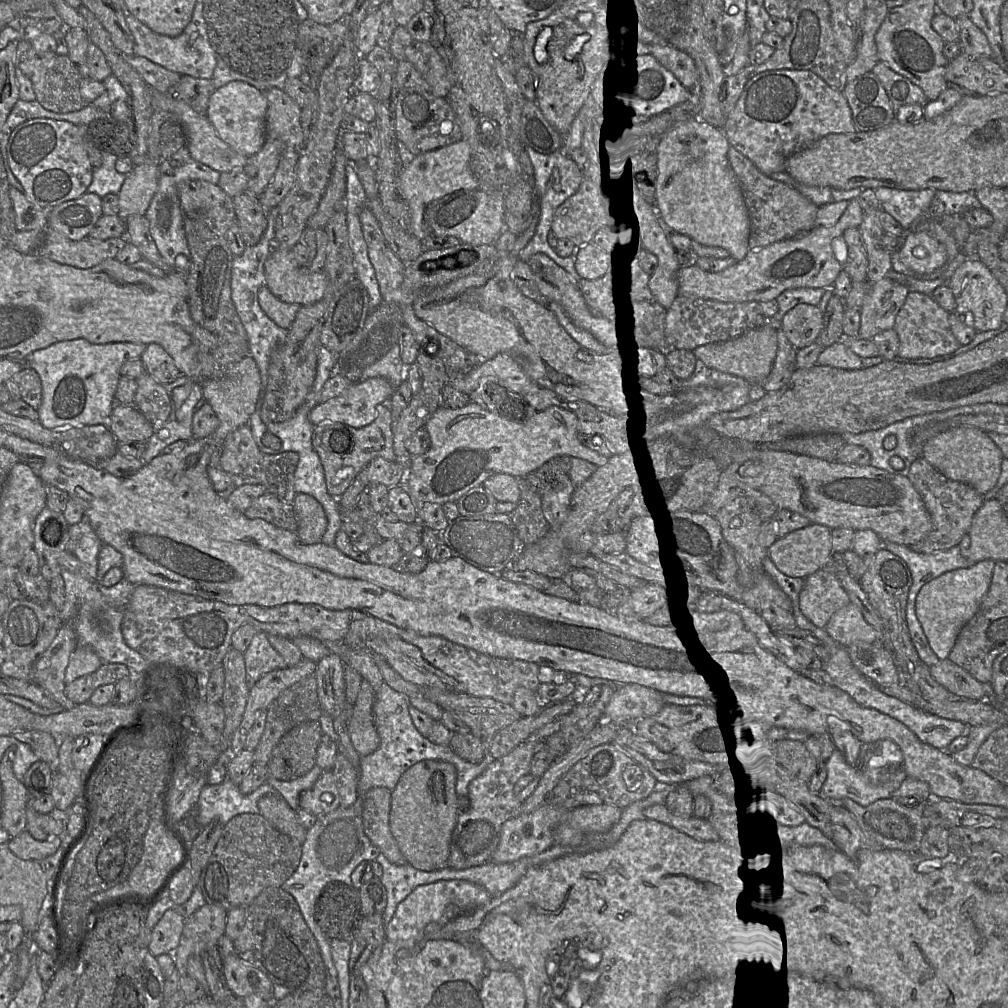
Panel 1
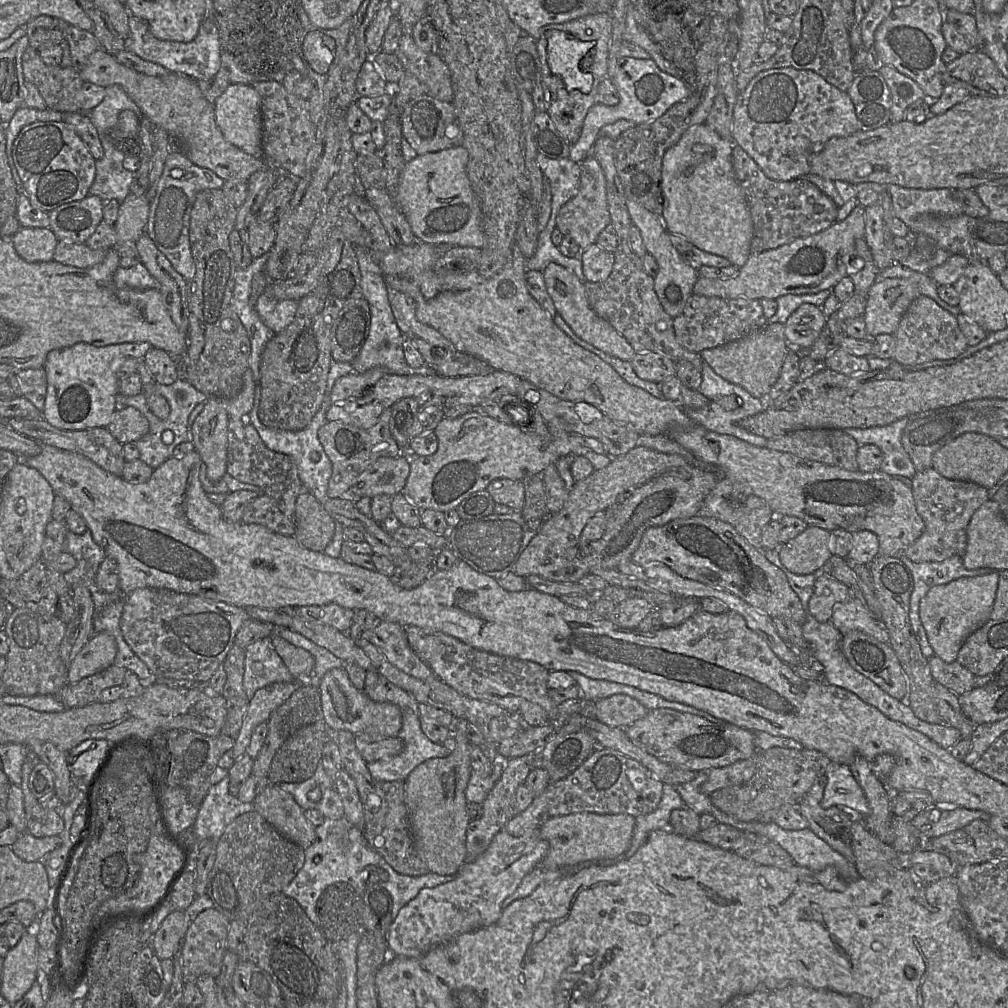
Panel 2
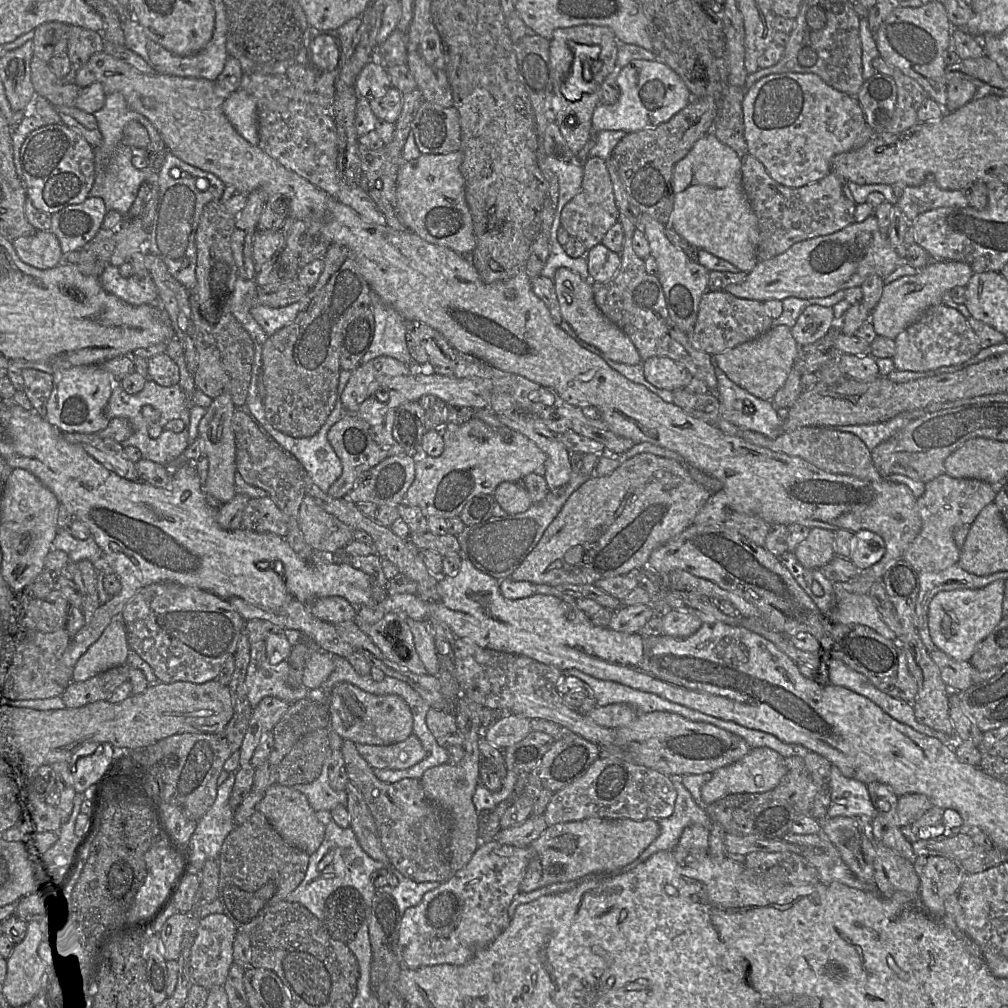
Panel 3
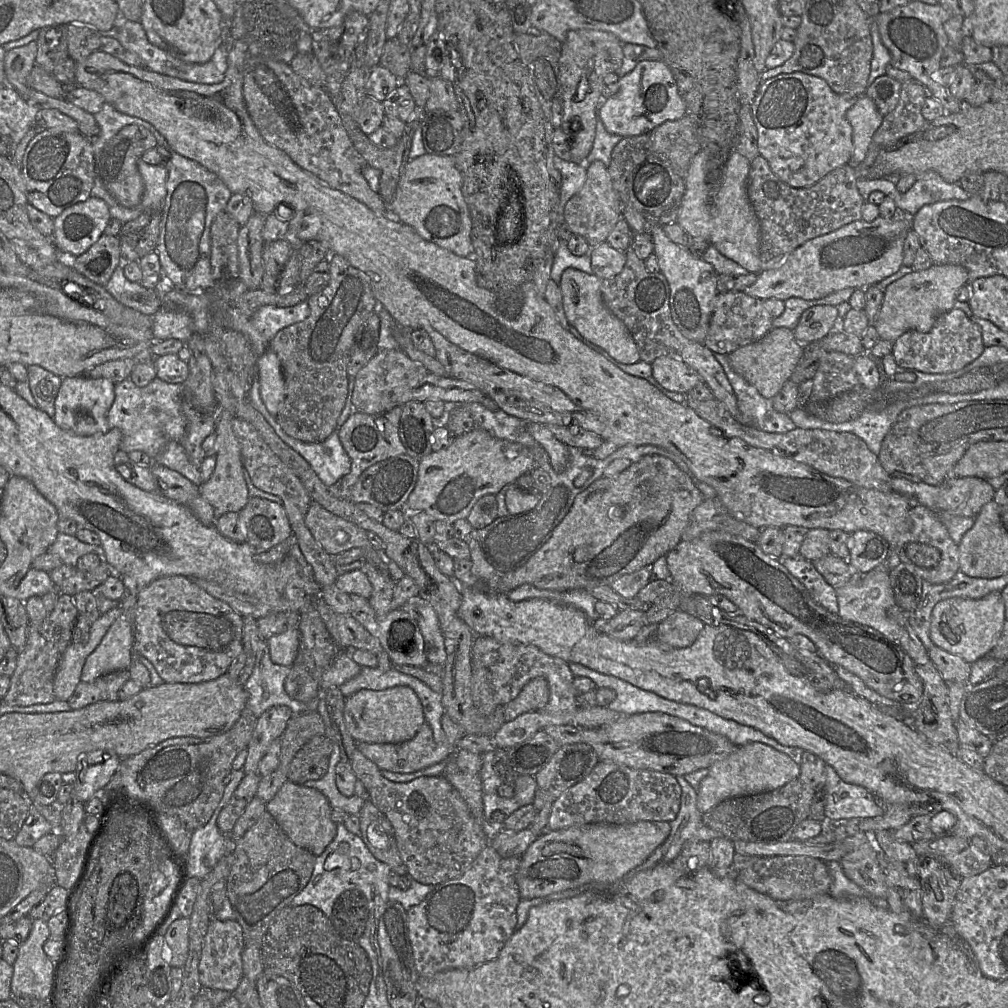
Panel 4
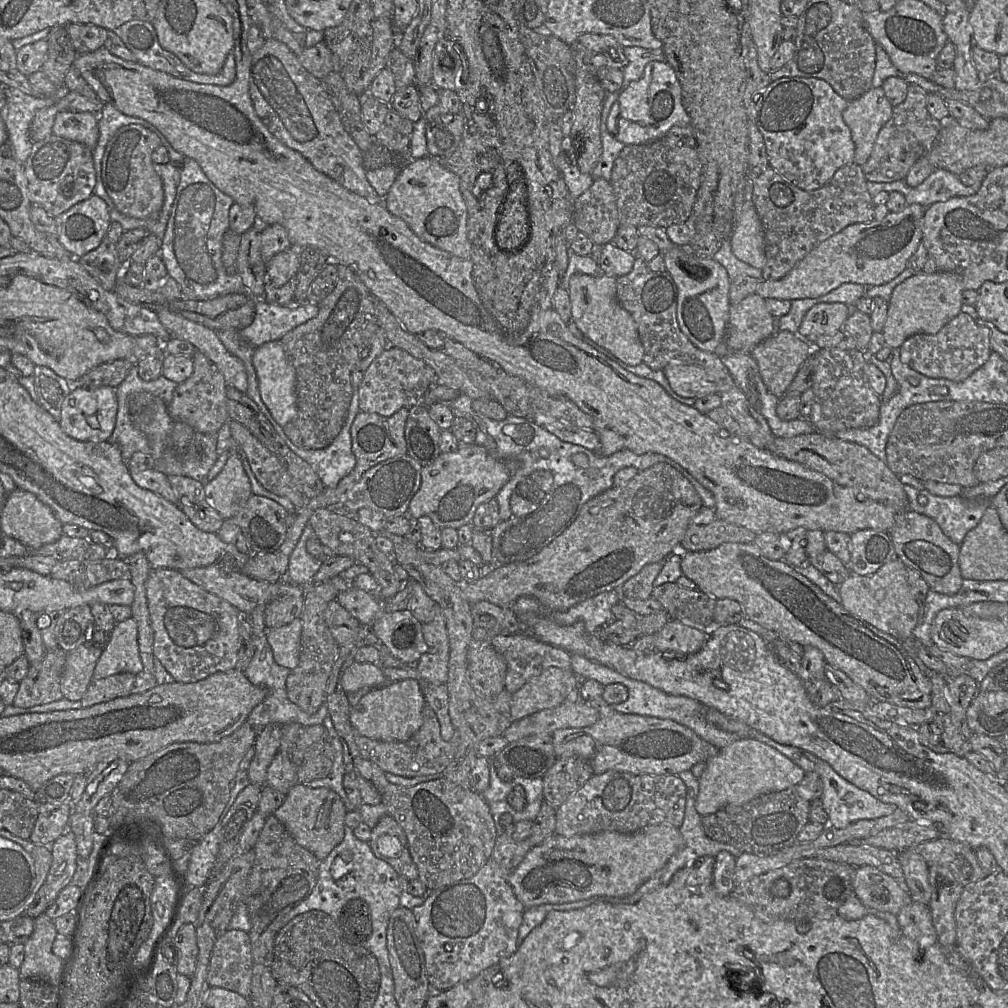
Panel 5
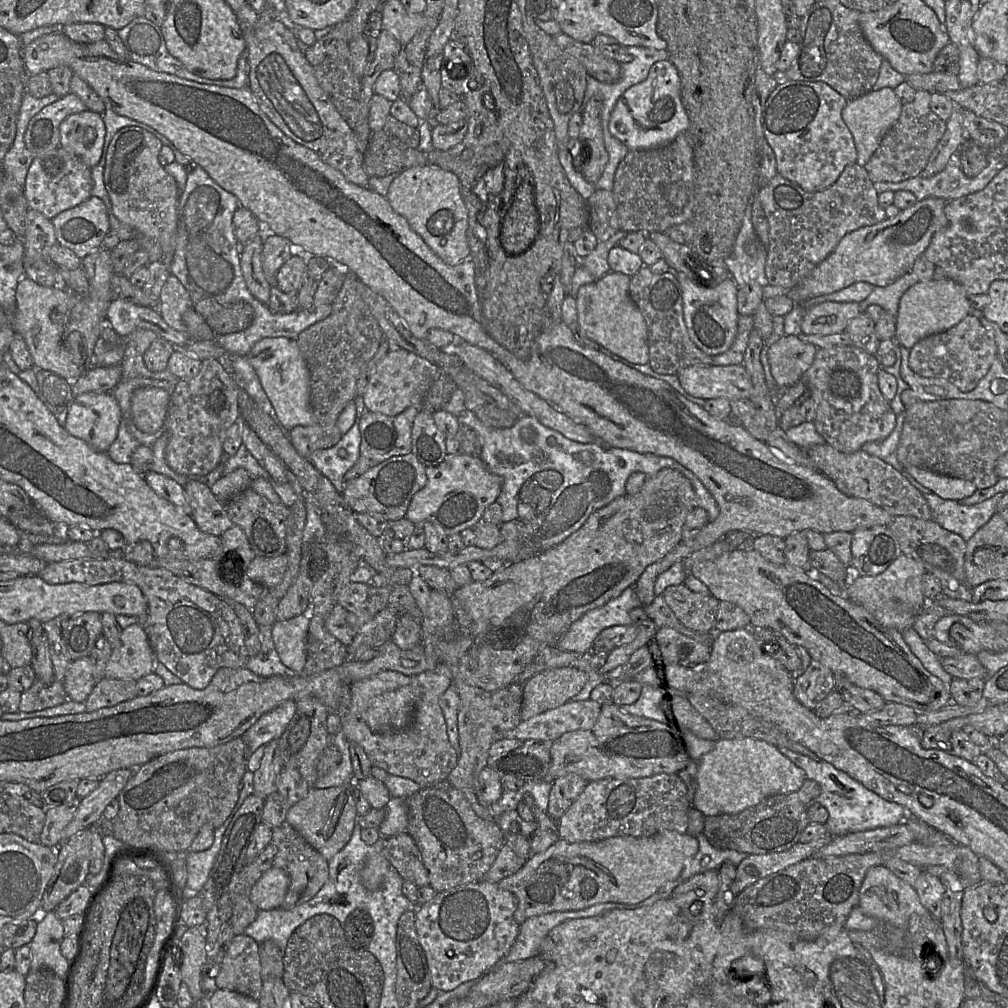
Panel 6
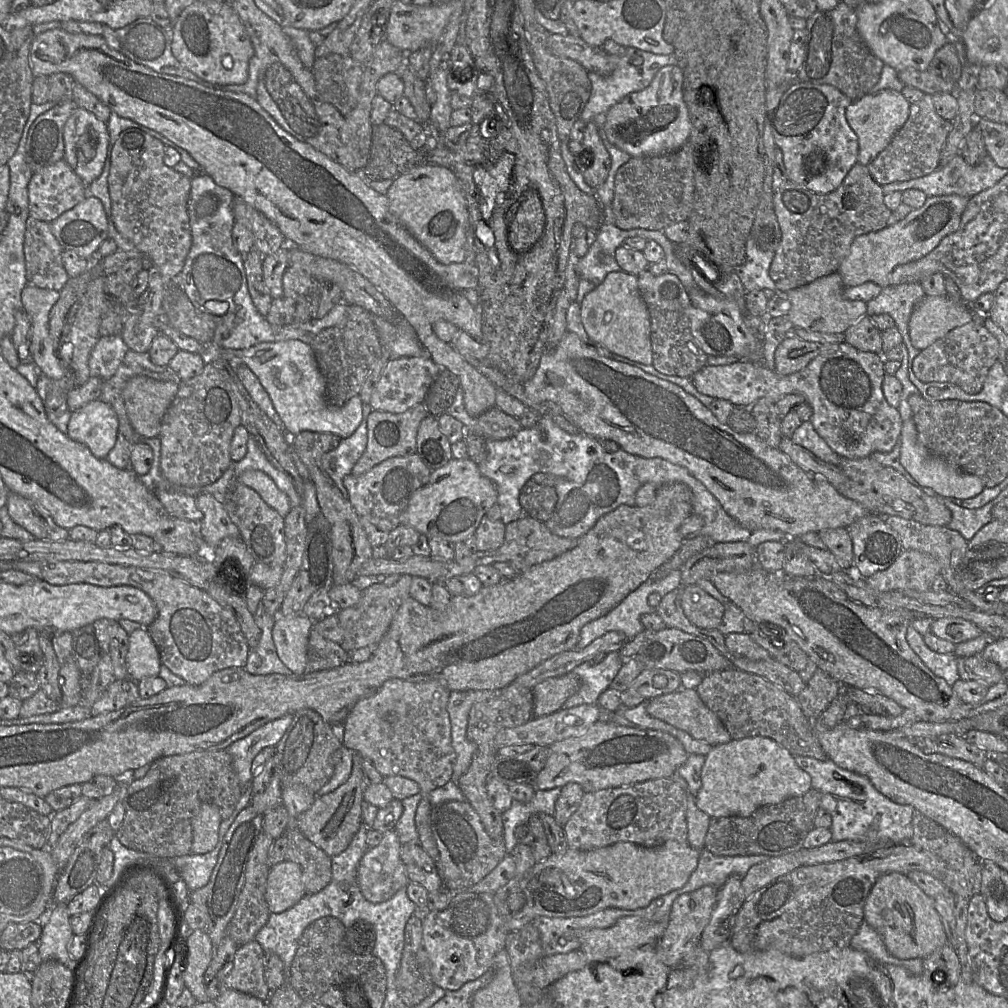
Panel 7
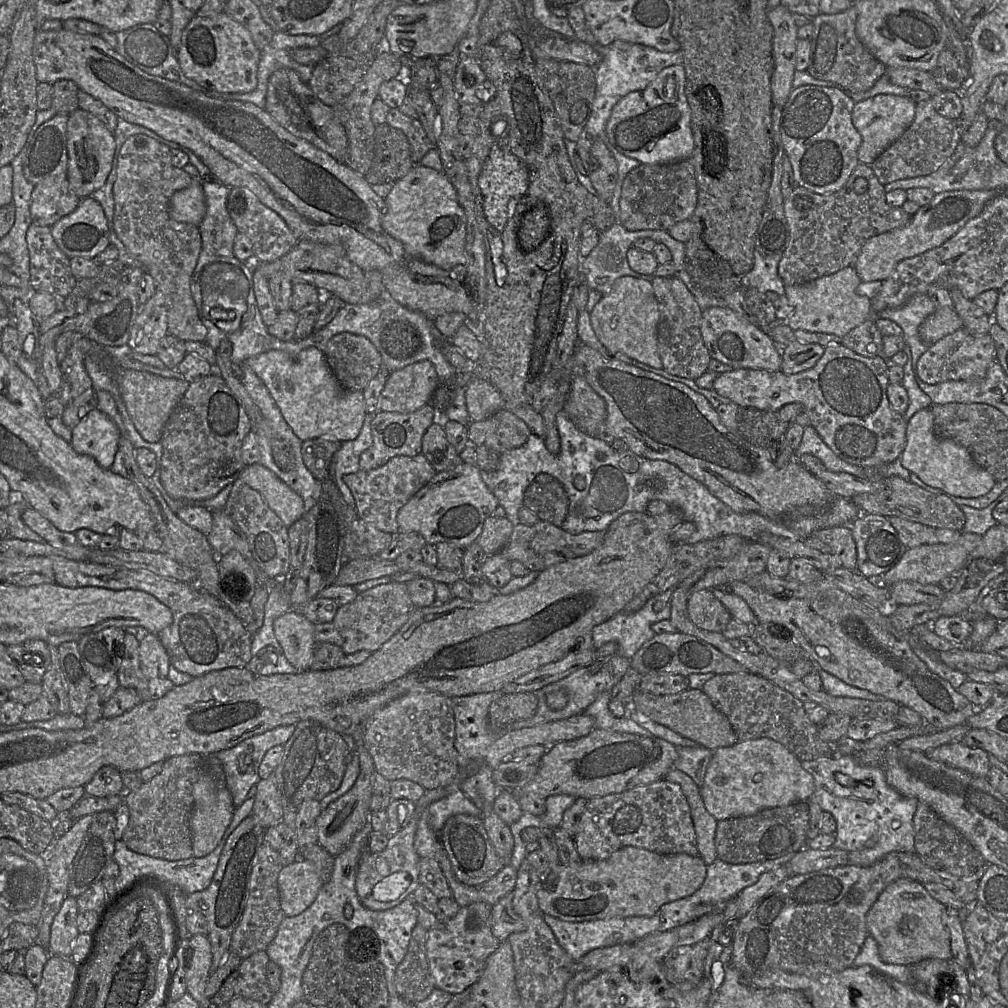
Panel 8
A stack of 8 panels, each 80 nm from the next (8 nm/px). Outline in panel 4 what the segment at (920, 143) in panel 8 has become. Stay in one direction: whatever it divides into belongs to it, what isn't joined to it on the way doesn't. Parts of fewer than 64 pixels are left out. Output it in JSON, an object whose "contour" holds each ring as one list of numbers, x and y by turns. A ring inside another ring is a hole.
{"contour":[[916,80,901,83,900,97,895,108,883,118,875,131,861,169,869,168,878,153,894,145,900,139,921,130,928,121,921,114,921,108,928,93]]}

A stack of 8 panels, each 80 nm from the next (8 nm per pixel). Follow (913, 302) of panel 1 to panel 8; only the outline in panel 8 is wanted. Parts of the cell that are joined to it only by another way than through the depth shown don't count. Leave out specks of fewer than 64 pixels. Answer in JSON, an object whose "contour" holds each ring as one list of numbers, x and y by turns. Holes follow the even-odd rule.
{"contour":[[960,328,928,347,915,365,915,377,917,375,927,384,981,380,994,361,996,361,996,345,989,333,971,334,966,329]]}

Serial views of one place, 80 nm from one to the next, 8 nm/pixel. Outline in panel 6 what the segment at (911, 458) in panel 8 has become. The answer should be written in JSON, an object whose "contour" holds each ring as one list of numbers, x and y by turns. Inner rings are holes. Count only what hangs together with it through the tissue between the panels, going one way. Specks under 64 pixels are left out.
{"contour":[[911,465,904,469,919,484,943,499,960,501,978,489,974,483,965,479,953,478]]}

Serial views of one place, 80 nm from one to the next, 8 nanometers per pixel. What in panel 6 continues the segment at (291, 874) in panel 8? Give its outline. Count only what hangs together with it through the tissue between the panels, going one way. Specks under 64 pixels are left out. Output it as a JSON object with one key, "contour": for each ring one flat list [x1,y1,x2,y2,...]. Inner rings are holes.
{"contour":[[276,867,266,871,251,887,249,898,259,910,280,908,289,887,288,874]]}

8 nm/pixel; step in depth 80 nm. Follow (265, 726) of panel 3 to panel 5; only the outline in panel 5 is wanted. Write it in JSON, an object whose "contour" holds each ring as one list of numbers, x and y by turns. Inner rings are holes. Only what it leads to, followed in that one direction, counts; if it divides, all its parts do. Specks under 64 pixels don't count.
{"contour":[[268,725,257,733,253,745,254,756,247,768,250,783,262,787,266,784,267,769,279,751,282,726]]}

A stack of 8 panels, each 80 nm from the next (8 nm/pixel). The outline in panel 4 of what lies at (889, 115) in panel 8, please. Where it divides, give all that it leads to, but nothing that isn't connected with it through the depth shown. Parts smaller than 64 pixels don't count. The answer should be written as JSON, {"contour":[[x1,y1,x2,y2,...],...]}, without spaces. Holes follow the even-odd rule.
{"contour":[[864,94,847,110,846,118,852,127,853,141,853,153,847,164,855,167,866,157,872,137,884,116,879,113,873,100]]}

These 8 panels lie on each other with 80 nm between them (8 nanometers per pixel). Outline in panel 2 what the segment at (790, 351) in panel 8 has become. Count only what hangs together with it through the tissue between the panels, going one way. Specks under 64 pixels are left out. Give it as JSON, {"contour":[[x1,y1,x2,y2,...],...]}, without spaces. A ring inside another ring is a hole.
{"contour":[[771,322,736,341,722,346,702,350,699,354,718,375,727,381,743,387,752,396,766,398,779,378,784,358,790,348,785,338,784,324]]}

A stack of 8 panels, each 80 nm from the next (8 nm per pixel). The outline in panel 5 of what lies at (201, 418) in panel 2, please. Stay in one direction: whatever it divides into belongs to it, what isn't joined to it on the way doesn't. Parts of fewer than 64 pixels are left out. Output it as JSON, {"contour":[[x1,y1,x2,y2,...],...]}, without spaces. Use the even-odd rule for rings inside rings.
{"contour":[[234,439,223,469,214,479,204,483,204,490,206,498,224,520,233,518,253,494]]}

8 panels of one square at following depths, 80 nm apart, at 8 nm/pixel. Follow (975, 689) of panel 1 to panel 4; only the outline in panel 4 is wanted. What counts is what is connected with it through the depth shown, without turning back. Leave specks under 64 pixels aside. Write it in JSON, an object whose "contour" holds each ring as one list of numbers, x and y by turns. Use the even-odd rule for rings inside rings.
{"contour":[[935,645,928,650,928,655,946,683,969,683,971,664,961,657]]}

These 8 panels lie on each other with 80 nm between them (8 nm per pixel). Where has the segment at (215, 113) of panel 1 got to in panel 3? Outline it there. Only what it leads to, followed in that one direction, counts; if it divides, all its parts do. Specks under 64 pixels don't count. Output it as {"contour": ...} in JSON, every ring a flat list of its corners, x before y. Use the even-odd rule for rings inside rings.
{"contour":[[242,88,225,98,223,112,235,130,250,144,259,144,255,98]]}

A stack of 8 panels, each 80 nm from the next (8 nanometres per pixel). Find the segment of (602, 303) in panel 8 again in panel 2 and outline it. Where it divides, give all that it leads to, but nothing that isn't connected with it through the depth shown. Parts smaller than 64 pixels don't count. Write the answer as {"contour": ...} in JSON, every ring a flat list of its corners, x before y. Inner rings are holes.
{"contour":[[553,262,542,270,542,274,547,292,553,300,557,313,561,315,579,338,613,357,628,362,633,359,636,352,630,343,590,307,585,292,585,282,581,282,574,273]]}

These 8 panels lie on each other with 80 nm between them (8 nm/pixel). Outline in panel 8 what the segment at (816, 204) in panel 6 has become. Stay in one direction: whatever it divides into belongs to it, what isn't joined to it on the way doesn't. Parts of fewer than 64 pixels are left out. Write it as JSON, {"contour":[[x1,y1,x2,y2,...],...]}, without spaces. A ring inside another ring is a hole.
{"contour":[[859,164,838,191,820,195,796,186,784,199,788,243,778,264,785,286,804,284,853,267,865,241,904,227,911,216,886,202,886,192,870,165]]}

